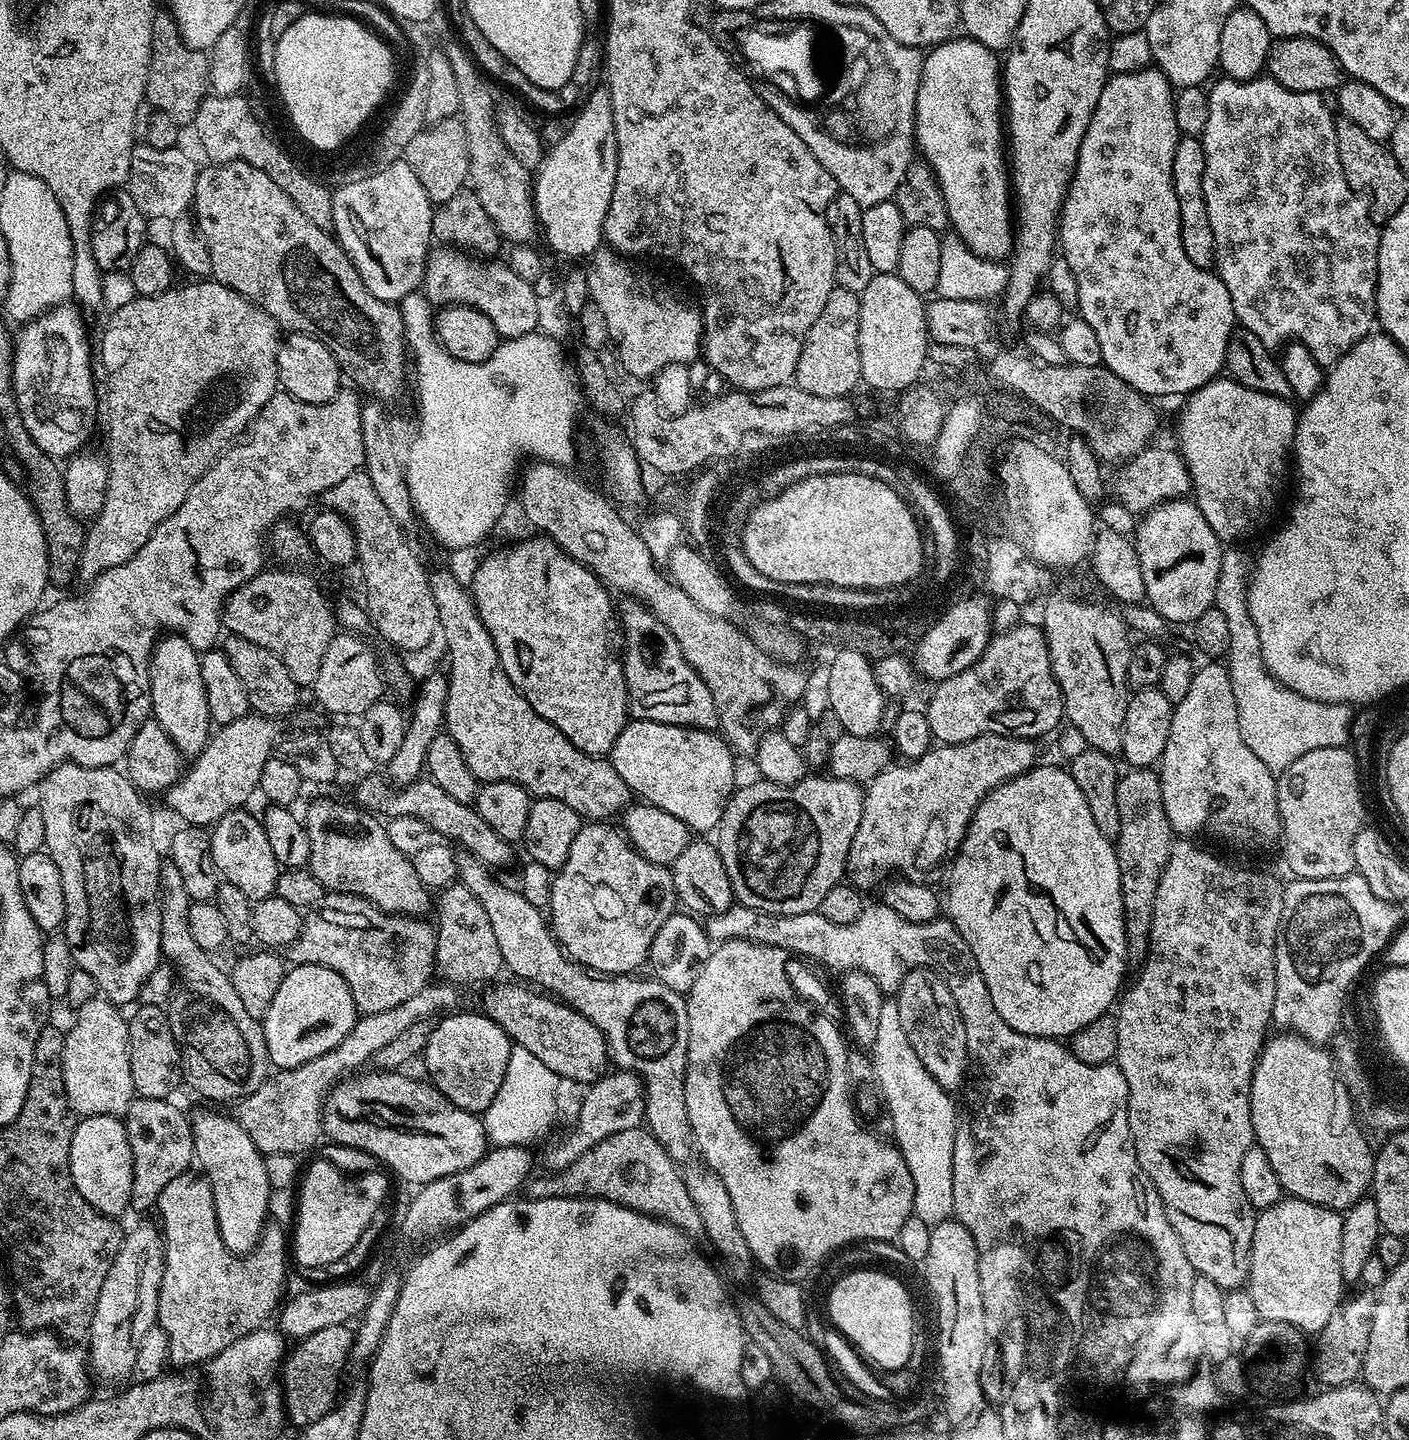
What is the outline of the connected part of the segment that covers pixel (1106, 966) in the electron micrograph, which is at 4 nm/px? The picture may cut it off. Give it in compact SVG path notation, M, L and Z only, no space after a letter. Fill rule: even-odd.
M1037 766L1014 777L1013 780L1007 780L1002 786L986 794L986 798L976 807L972 821L968 823L968 833L960 843L960 851L951 861L947 872L947 919L951 920L958 934L966 938L966 946L978 962L978 970L986 982L986 990L990 990L990 1002L994 1002L994 1010L1002 1014L1002 1018L1010 1027L1027 1036L1070 1038L1078 1030L1090 1026L1094 1018L1105 1015L1117 1003L1126 984L1124 971L1127 970L1128 964L1130 965L1118 858L1113 841L1104 836L1102 830L1098 830L1098 825L1090 815L1090 806L1086 806L1086 797L1082 795L1082 790L1078 790L1078 782L1074 782L1071 771L1064 769L1063 772L1060 768Z

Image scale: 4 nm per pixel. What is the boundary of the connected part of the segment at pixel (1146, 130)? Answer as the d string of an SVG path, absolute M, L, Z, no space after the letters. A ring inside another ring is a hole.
M1149 66L1133 72L1118 72L1109 75L1102 86L1102 94L1098 94L1098 106L1094 106L1094 114L1090 118L1090 126L1086 126L1086 134L1082 138L1082 146L1078 150L1078 162L1068 184L1068 193L1060 211L1058 229L1058 248L1064 251L1064 260L1072 271L1072 280L1076 283L1076 304L1080 307L1079 319L1090 322L1098 342L1102 345L1103 367L1108 368L1126 386L1138 390L1143 396L1187 397L1189 392L1206 386L1206 382L1217 379L1225 371L1228 359L1228 340L1237 327L1234 314L1234 302L1230 302L1230 290L1221 282L1215 271L1194 266L1190 258L1186 258L1186 250L1182 250L1182 234L1180 233L1180 215L1178 214L1178 198L1174 194L1172 167L1174 166L1174 146L1180 141L1180 131L1174 122L1174 85L1168 76L1158 67Z

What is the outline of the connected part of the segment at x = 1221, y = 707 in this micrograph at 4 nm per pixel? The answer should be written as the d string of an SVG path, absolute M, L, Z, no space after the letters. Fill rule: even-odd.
M1208 662L1208 665L1197 667L1194 674L1194 682L1190 682L1190 694L1182 698L1172 709L1172 721L1170 722L1170 738L1166 738L1166 750L1160 756L1158 765L1158 775L1162 786L1162 806L1166 806L1166 818L1170 818L1170 826L1173 833L1184 838L1196 838L1199 832L1205 832L1208 836L1225 836L1228 840L1233 840L1238 844L1243 839L1249 840L1252 844L1272 844L1281 839L1282 829L1280 827L1280 815L1278 814L1278 802L1276 801L1277 777L1271 768L1242 742L1242 730L1238 726L1238 706L1234 702L1234 686L1230 682L1230 674L1227 667L1220 662Z

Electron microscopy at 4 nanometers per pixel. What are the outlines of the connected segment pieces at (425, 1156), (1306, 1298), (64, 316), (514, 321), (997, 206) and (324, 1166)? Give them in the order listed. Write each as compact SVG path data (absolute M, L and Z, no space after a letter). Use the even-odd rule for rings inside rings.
M361 1071L340 1081L330 1093L330 1106L325 1107L322 1132L328 1140L359 1151L369 1152L385 1169L392 1168L393 1177L401 1176L408 1184L423 1186L438 1178L458 1174L484 1157L490 1147L484 1133L484 1121L477 1113L467 1112L446 1098L431 1083L411 1080L403 1071Z
M1288 1196L1282 1198L1278 1202L1274 1202L1274 1206L1263 1209L1257 1215L1256 1225L1254 1226L1254 1238L1252 1239L1252 1257L1250 1258L1250 1274L1248 1275L1247 1289L1250 1298L1254 1298L1254 1306L1258 1306L1258 1314L1261 1320L1273 1320L1274 1322L1286 1322L1290 1326L1300 1329L1305 1334L1318 1334L1326 1326L1326 1322L1330 1322L1330 1314L1334 1314L1334 1310L1339 1308L1345 1299L1346 1281L1342 1278L1342 1266L1338 1262L1338 1253L1342 1251L1342 1222L1343 1215L1337 1209L1323 1208L1314 1202L1306 1202L1300 1200L1297 1196Z
M65 302L56 308L49 308L46 312L41 312L39 316L27 321L23 325L21 332L15 333L14 339L16 349L14 350L14 394L18 398L18 410L22 414L22 422L26 422L26 430L30 430L30 438L34 438L34 442L46 455L53 458L71 458L85 447L84 444L88 440L88 427L92 424L92 411L96 408L96 384L92 381L92 360L94 364L94 352L88 349L88 332L84 329L84 320L81 309L75 303Z
M447 246L433 247L428 253L422 291L436 306L467 304L479 308L487 314L490 322L494 322L498 331L512 330L513 337L516 336L516 330L522 330L526 326L526 322L542 318L542 308L536 301L537 289L522 282L522 278L518 278L518 274L514 274L514 270L510 270L507 263L492 263L496 262L481 263L463 250Z
M951 37L925 55L916 98L914 144L920 147L923 163L936 177L936 185L946 202L948 223L955 235L960 236L974 254L987 260L1003 261L1014 248L1014 193L1009 176L1010 164L1006 159L1002 66L993 49L982 46L972 37L961 37Z
M318 1158L305 1172L303 1169L294 1217L296 1233L290 1236L290 1252L299 1267L326 1270L330 1262L338 1262L342 1254L353 1248L366 1226L370 1226L375 1212L385 1207L389 1177L383 1174L380 1170L349 1174L325 1158Z

